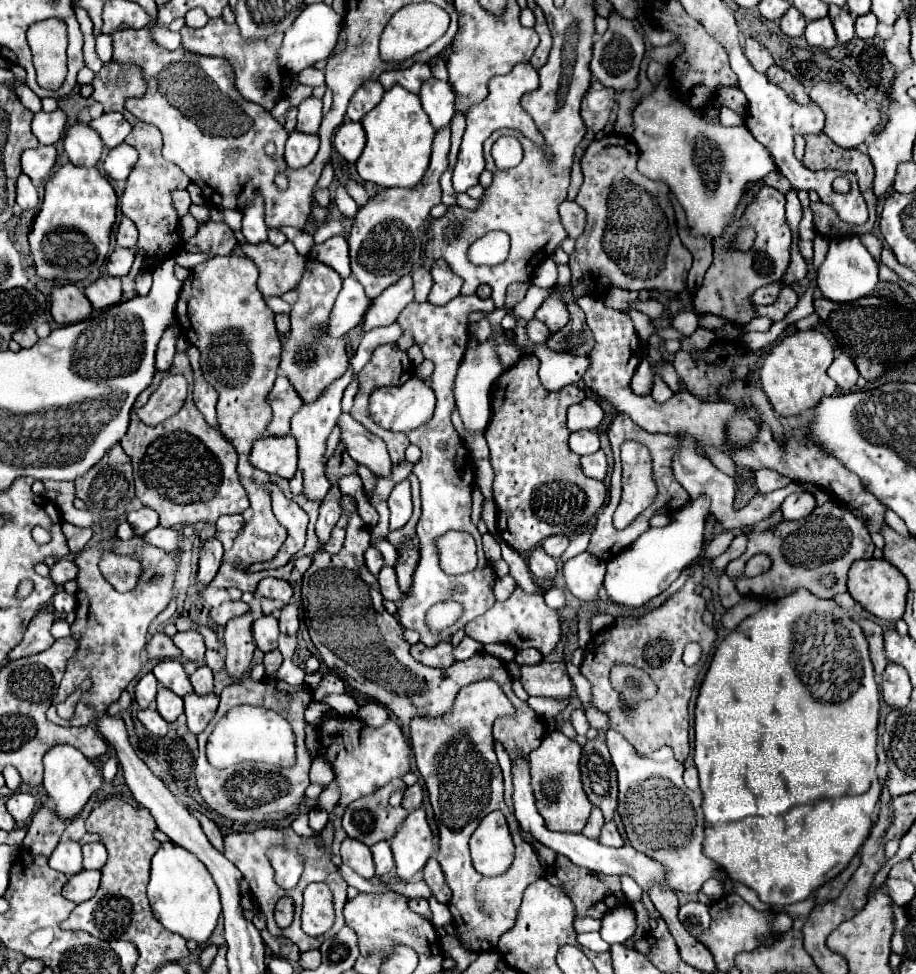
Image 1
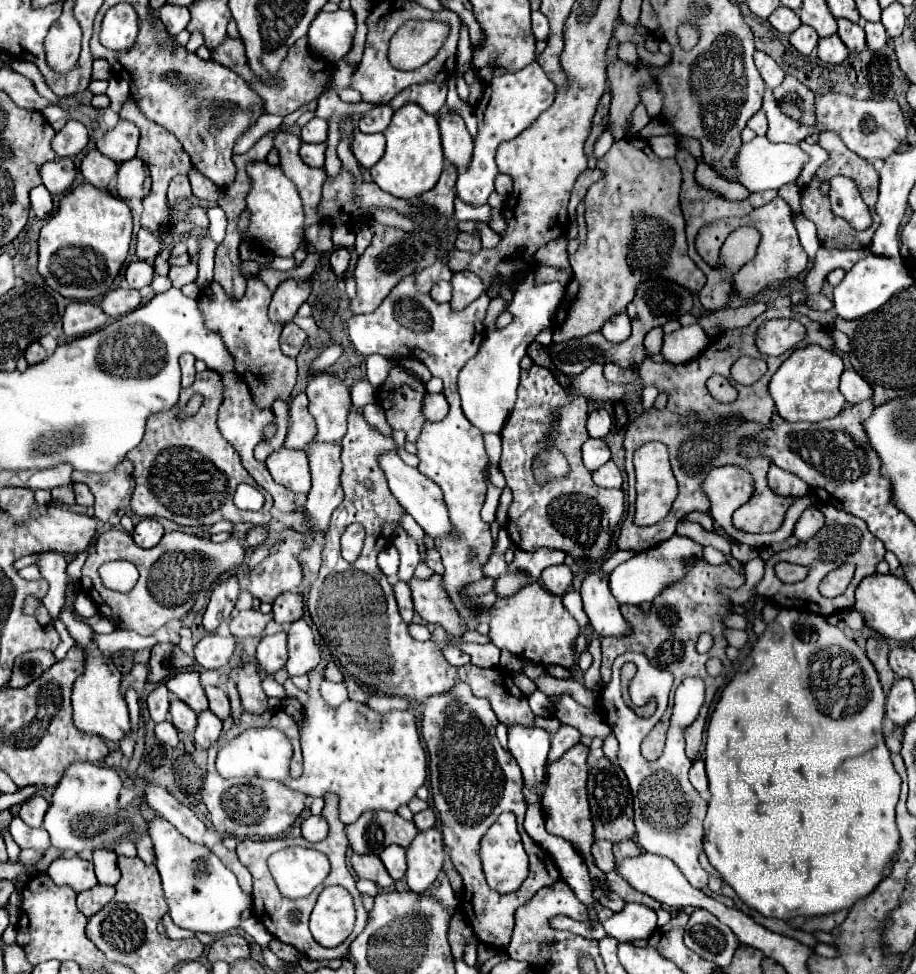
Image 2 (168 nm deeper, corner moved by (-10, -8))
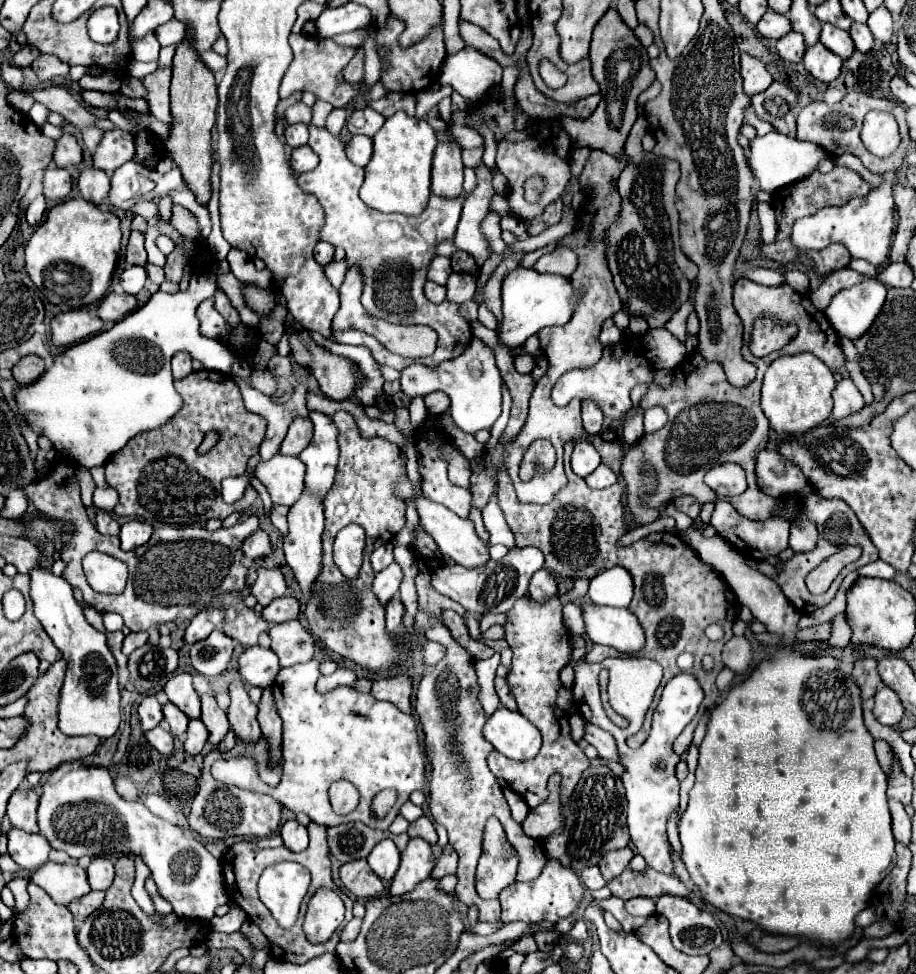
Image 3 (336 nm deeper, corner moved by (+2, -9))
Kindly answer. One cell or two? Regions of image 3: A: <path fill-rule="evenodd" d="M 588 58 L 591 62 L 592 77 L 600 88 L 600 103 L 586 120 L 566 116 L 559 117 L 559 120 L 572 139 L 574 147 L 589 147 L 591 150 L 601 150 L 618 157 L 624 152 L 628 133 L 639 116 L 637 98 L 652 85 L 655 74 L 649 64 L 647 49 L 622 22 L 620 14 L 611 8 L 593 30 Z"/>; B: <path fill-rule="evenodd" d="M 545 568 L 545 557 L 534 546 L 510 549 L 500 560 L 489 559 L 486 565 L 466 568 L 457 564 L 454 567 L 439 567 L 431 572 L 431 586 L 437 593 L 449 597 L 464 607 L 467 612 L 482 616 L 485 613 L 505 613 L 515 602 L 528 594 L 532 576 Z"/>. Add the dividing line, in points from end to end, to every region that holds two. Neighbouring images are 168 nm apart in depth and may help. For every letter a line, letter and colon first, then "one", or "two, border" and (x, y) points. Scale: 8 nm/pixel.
A: one
B: one

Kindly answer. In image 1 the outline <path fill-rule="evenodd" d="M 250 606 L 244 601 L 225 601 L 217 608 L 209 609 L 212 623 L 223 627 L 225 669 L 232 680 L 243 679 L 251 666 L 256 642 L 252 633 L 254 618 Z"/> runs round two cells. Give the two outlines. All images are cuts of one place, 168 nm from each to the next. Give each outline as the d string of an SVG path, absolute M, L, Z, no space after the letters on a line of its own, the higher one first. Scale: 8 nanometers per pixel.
M230 599L220 604L217 608L209 609L209 616L212 623L215 623L218 627L224 627L229 620L238 616L243 616L243 614L249 612L249 610L249 604L244 603L242 599L237 601L232 601L232 599Z
M246 612L229 620L223 627L223 648L225 648L225 669L232 680L243 679L251 666L256 642L252 633L254 618Z

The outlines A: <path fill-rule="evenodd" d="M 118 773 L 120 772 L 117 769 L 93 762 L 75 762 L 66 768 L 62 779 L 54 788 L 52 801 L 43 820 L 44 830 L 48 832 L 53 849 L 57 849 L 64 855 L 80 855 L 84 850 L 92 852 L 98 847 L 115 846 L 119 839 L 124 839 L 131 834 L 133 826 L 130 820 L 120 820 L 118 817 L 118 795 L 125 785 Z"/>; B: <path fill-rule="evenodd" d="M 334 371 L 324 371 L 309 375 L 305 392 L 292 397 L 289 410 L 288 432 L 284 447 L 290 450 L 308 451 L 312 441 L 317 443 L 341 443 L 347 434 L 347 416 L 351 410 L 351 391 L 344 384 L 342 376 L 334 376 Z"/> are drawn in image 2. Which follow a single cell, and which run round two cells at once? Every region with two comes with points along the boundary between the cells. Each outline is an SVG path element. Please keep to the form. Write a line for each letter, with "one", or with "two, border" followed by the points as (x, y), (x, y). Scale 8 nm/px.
A: one
B: two, border (305, 392), (308, 400), (308, 410), (316, 424), (315, 438)

